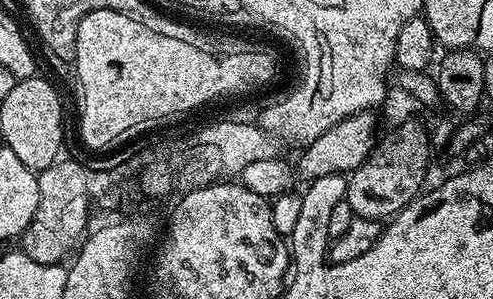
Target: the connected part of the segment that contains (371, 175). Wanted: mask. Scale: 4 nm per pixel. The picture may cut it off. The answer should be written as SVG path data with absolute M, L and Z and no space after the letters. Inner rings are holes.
M409 119L398 125L394 131L382 134L368 157L346 178L344 201L359 219L388 220L398 215L404 207L422 194L421 182L429 167L431 152L431 131L428 126Z

